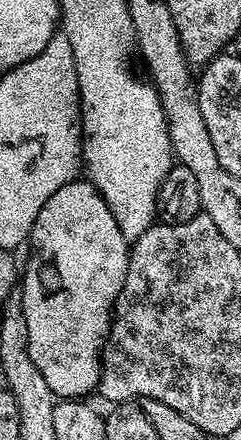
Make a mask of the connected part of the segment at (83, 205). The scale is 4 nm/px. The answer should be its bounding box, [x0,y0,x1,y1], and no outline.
[19,179,130,399]

